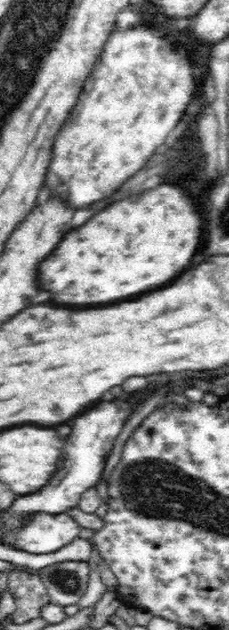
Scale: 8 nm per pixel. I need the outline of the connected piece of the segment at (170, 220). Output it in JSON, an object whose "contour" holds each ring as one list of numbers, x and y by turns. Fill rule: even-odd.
{"contour":[[159,186,153,190,143,190,137,198,113,202,107,212,95,214,89,222,69,232,63,242,39,264,39,284,53,294,59,304,85,306,85,304,109,304,127,300,151,288,159,288,181,274,193,260,197,246,201,242,203,218,197,212,191,198,179,186]]}

